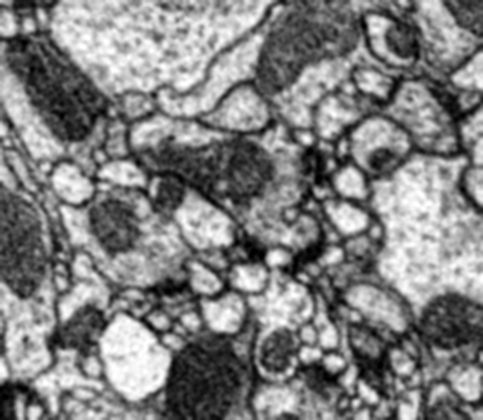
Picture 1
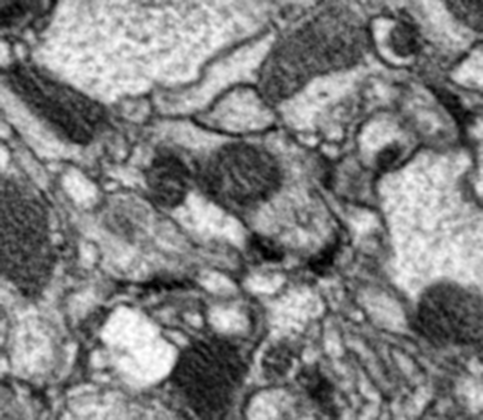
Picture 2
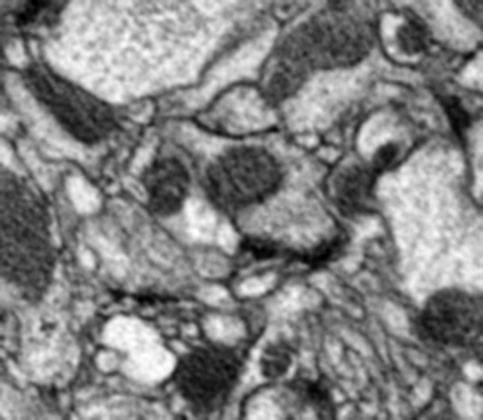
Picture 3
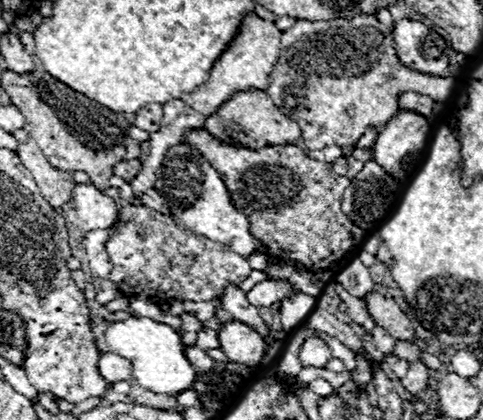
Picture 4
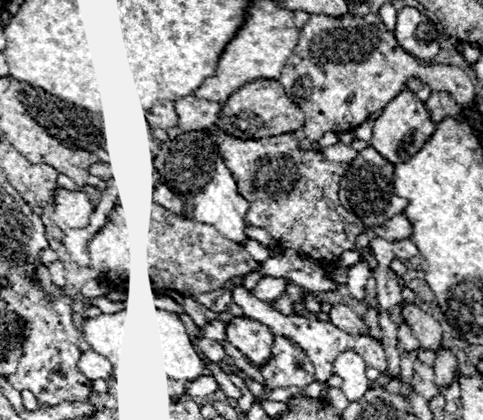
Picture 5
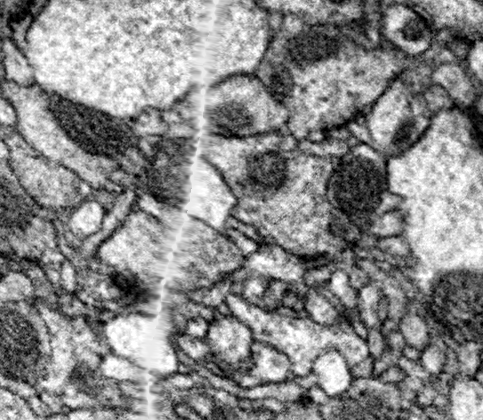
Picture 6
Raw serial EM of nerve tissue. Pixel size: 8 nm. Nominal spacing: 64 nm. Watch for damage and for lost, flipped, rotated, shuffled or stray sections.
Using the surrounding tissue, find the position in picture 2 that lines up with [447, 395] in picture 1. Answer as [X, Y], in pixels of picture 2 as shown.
[453, 400]

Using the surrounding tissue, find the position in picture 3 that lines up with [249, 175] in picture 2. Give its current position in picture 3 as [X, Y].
[247, 178]

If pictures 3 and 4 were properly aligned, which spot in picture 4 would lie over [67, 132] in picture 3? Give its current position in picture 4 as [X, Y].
[71, 138]

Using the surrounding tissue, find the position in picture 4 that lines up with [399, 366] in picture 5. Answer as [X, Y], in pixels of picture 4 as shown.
[371, 361]

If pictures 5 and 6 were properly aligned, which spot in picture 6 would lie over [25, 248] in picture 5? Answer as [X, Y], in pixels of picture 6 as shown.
[36, 253]

